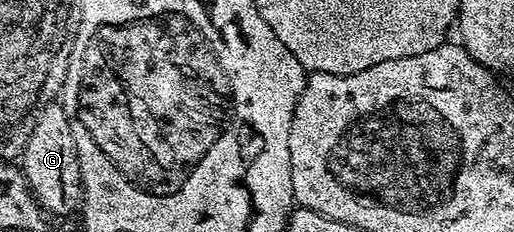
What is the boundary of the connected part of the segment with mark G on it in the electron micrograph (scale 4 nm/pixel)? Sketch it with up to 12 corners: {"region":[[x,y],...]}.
{"region":[[61,103],[34,117],[20,157],[43,213],[66,216],[82,195]]}

